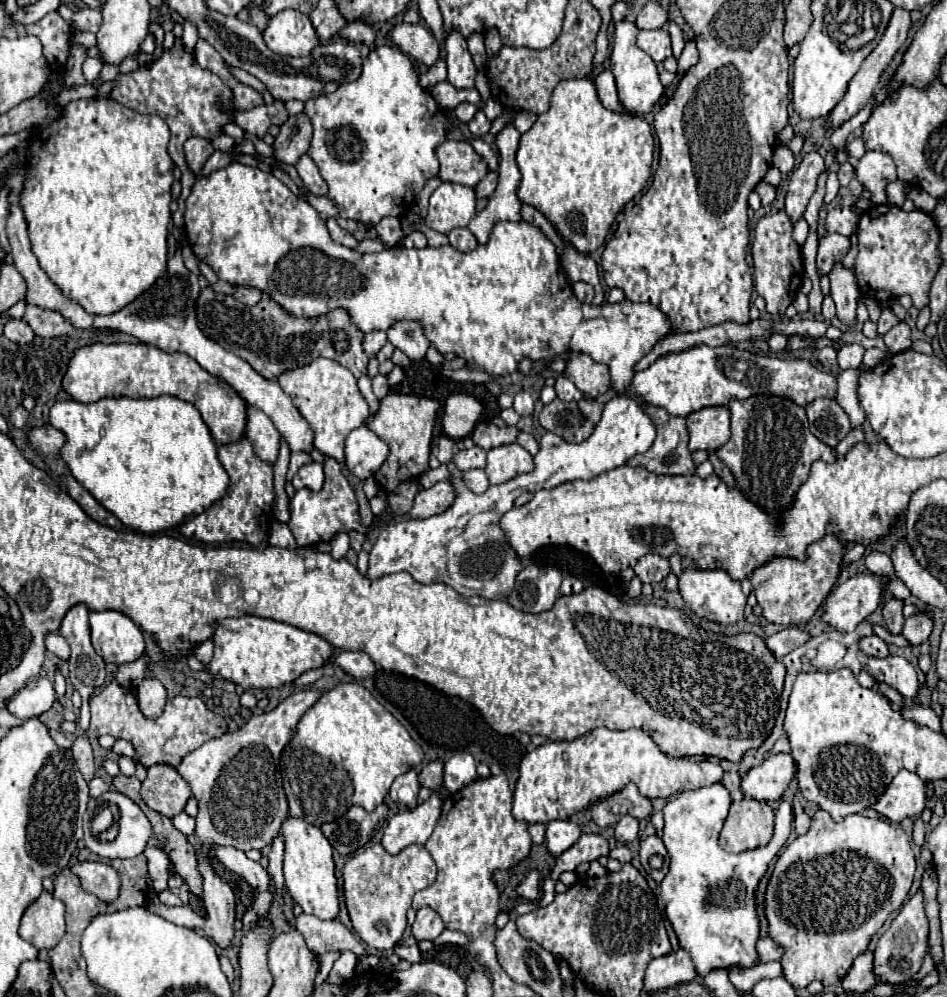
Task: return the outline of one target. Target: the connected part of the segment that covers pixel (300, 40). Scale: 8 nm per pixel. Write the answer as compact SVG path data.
M285 9L271 17L263 39L273 53L287 57L305 57L319 47L319 35L309 15L295 9Z

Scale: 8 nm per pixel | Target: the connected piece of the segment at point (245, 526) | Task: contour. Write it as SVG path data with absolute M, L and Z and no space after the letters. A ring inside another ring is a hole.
M241 439L231 445L219 447L219 459L223 467L227 469L231 477L229 495L221 501L217 501L209 511L185 521L179 525L179 533L187 537L189 541L201 541L201 543L243 543L257 547L267 539L269 533L269 519L271 519L271 505L275 499L273 491L273 467L269 463L263 463L251 443L247 439Z

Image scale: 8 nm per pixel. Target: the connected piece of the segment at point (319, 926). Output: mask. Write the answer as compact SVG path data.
M301 913L295 917L295 927L301 929L307 947L317 955L323 955L327 951L353 951L357 957L371 953L337 919L323 921L313 915Z

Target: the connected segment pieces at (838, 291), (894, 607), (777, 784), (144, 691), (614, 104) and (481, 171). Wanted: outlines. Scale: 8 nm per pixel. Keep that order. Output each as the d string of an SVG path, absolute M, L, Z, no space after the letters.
M837 263L829 273L829 279L831 279L831 297L837 305L837 319L845 325L855 325L857 323L855 309L859 297L855 273L851 269L843 269L841 263Z
M889 597L883 605L883 619L887 623L887 629L893 633L893 635L899 635L901 629L903 629L903 623L905 623L905 617L903 617L903 601L901 599L895 599L895 597Z
M775 753L745 773L741 789L745 797L757 801L781 799L789 781L795 777L795 759L791 753Z
M157 679L141 681L137 685L135 695L137 695L139 709L147 719L155 719L163 713L163 707L167 703L167 689L163 687L161 681L157 681Z
M605 69L603 73L599 73L593 79L593 83L595 83L597 95L599 95L599 101L603 103L603 107L609 109L609 111L615 111L615 113L623 113L623 107L621 107L619 97L617 97L617 87L615 87L613 73L609 69Z
M445 141L437 149L441 163L439 177L443 181L475 187L489 171L485 159L467 141Z

